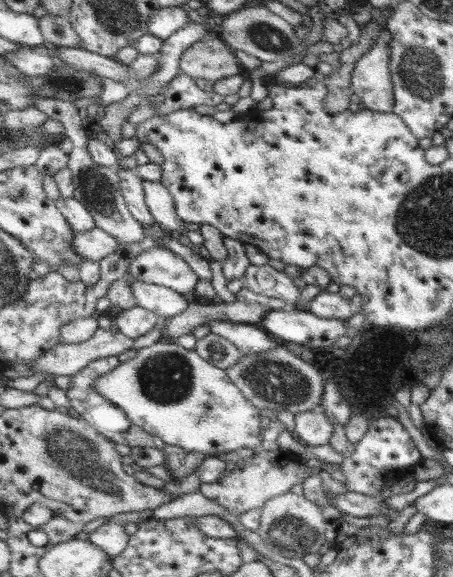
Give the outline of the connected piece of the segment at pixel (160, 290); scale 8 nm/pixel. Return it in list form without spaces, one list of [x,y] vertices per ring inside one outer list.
[[[133,280],[131,286],[137,295],[139,305],[160,314],[161,319],[171,319],[183,314],[193,303],[191,296],[186,296],[168,286],[149,284],[141,280]]]

